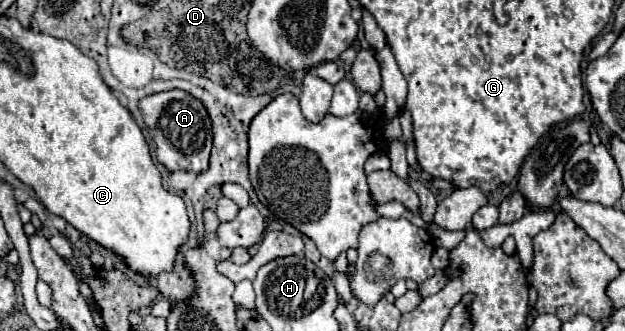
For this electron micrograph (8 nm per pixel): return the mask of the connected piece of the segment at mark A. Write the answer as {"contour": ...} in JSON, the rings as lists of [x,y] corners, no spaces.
{"contour":[[[171,89],[155,95],[147,95],[139,101],[139,109],[143,113],[143,121],[151,131],[155,141],[157,159],[169,171],[193,171],[201,173],[209,165],[209,151],[211,151],[211,121],[207,109],[199,99],[189,95],[181,89]]]}

